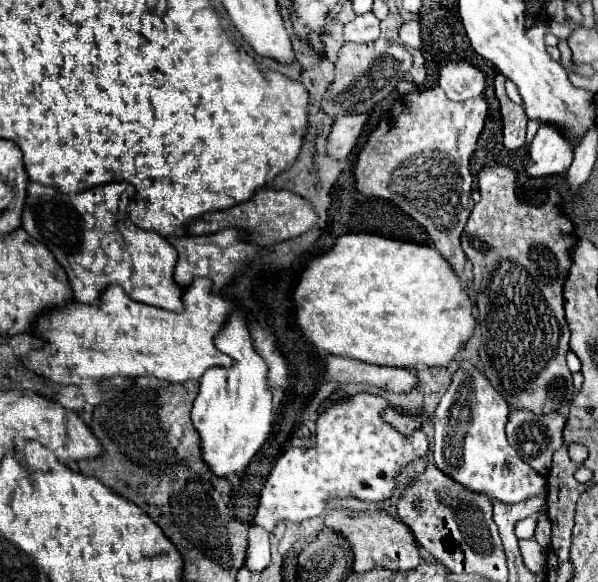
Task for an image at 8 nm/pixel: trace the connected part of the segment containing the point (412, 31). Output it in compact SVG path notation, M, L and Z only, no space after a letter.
M409 20L409 22L403 22L399 26L399 38L405 46L421 46L421 28L419 28L419 22L417 20Z

